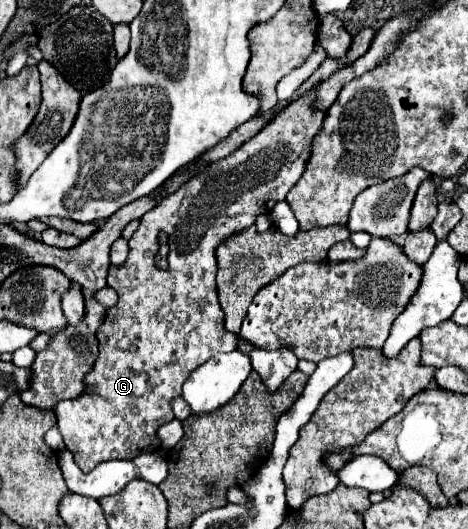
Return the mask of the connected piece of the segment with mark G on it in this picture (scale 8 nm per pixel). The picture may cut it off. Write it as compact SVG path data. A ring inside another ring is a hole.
M314 86L308 94L296 98L296 100L292 100L288 106L284 106L284 108L274 116L274 120L270 120L254 138L250 138L246 144L242 144L240 148L236 148L230 156L226 156L226 158L222 158L222 160L218 160L218 162L206 166L204 172L198 172L194 178L190 178L188 182L184 182L184 184L178 188L178 192L172 192L172 194L164 196L164 198L160 200L160 204L158 204L154 210L150 210L146 216L140 218L140 228L138 228L138 230L134 232L134 236L128 240L130 252L128 252L126 262L120 264L120 266L110 264L110 270L108 270L108 286L116 290L118 302L116 302L116 306L108 308L106 318L104 318L102 326L100 326L98 332L96 332L96 338L98 338L98 342L100 342L100 354L98 354L98 360L96 360L92 372L86 374L88 392L84 392L82 398L78 398L78 400L64 400L64 402L58 404L58 408L56 408L56 420L58 420L60 434L62 434L62 438L64 438L64 444L66 444L66 448L74 454L74 462L78 464L78 468L80 468L82 472L90 472L94 466L98 466L100 462L106 462L106 460L114 460L114 458L122 458L122 460L126 458L126 460L130 460L130 458L134 458L134 456L150 454L150 452L160 450L158 428L160 428L162 424L174 420L174 412L172 412L170 402L172 402L172 398L182 396L182 384L186 382L186 378L188 378L198 366L202 366L206 360L210 360L210 356L220 354L220 352L232 352L232 350L236 350L236 336L230 334L230 332L226 332L226 328L224 328L224 312L222 312L222 308L220 308L220 304L218 304L218 294L216 294L216 246L218 246L224 238L228 238L228 236L232 236L232 234L236 234L236 232L240 232L240 230L252 226L258 214L270 212L270 210L274 208L276 202L280 202L280 200L286 198L286 194L290 192L290 188L292 188L292 186L300 180L300 176L304 174L308 156L310 156L310 152L312 152L312 140L314 140L314 136L322 130L322 120L324 120L324 116L326 116L326 112L314 108L314 98L316 98L316 86Z

